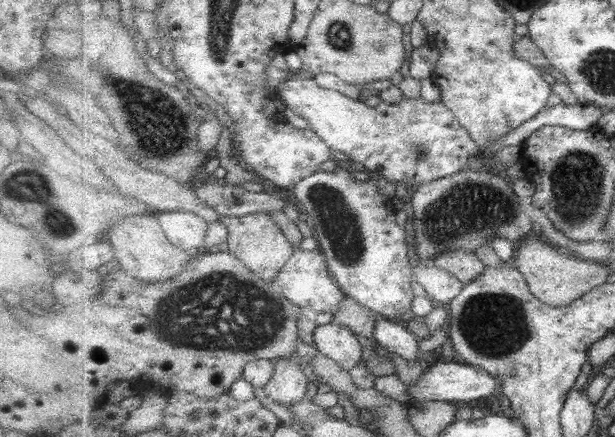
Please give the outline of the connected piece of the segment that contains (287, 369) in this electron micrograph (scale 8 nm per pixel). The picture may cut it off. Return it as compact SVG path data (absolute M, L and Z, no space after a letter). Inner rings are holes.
M288 357L274 360L274 362L276 362L274 377L268 385L265 385L268 397L272 397L274 401L286 407L300 403L304 397L307 397L306 389L310 385L308 377L300 369L300 363L290 361Z

